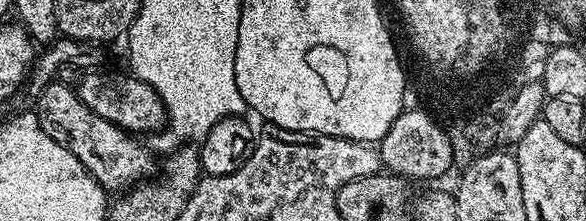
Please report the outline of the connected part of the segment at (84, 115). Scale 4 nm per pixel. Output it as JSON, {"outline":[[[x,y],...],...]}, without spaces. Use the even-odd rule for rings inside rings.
{"outline":[[[58,82],[48,85],[41,92],[34,113],[41,129],[76,154],[78,161],[107,192],[125,191],[151,177],[148,175],[154,168],[154,160],[151,152],[139,141],[141,139],[106,119],[98,122],[99,115],[84,106],[71,85],[68,87]]]}

